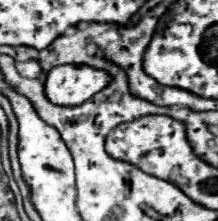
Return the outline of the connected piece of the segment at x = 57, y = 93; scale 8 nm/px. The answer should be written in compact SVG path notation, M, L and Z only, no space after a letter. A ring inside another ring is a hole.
M61 65L53 67L45 79L45 97L63 107L75 107L91 99L103 87L107 87L111 77L87 65Z

